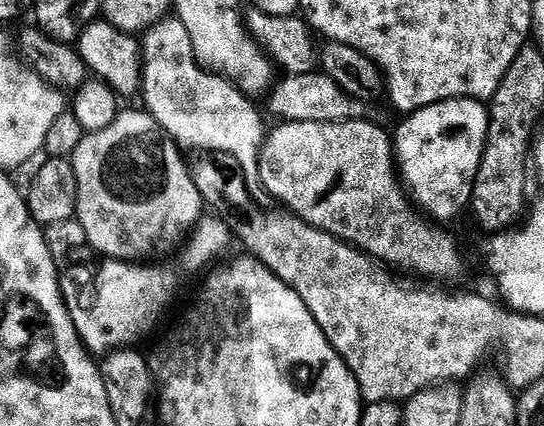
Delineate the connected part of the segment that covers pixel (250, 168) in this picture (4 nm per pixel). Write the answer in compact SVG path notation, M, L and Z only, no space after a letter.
M164 17L154 27L147 28L141 39L141 99L147 102L146 114L157 124L158 130L176 139L191 153L210 153L230 161L244 180L255 181L259 177L259 154L263 151L265 130L263 119L255 107L234 84L223 76L207 70L195 57L195 50L189 41L189 33L178 17Z

